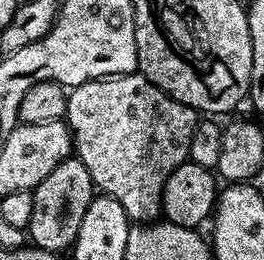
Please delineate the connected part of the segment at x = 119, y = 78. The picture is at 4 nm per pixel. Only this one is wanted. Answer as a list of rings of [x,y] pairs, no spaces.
[[[136,73],[90,79],[87,83],[70,88],[65,122],[71,131],[74,158],[79,159],[85,169],[89,169],[92,183],[102,194],[113,197],[121,209],[125,209],[132,224],[146,225],[160,218],[163,186],[173,169],[188,162],[189,141],[200,118],[200,112],[153,85],[153,81],[149,81],[142,73]]]

